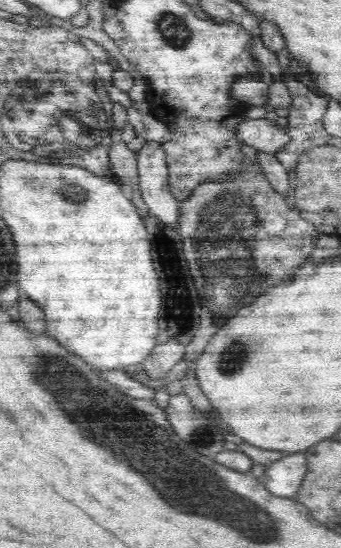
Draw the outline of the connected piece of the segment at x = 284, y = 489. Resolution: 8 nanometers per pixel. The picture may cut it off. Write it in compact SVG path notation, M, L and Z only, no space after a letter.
M290 452L265 467L261 482L276 497L292 497L297 494L304 473L306 456L303 452Z

